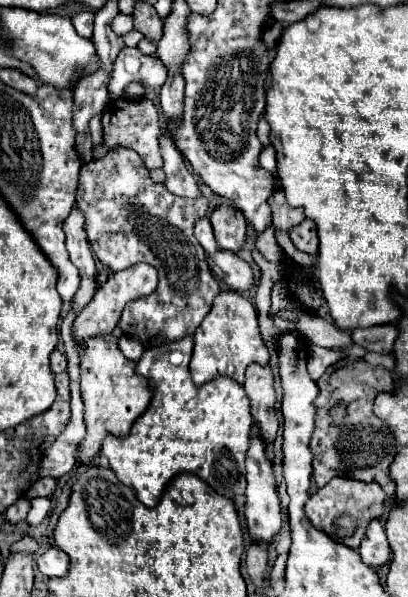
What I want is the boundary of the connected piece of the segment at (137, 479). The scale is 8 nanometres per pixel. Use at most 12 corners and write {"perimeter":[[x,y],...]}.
{"perimeter":[[192,336],[145,350],[154,398],[102,454],[152,508],[178,474],[244,494],[252,414],[196,386]]}

